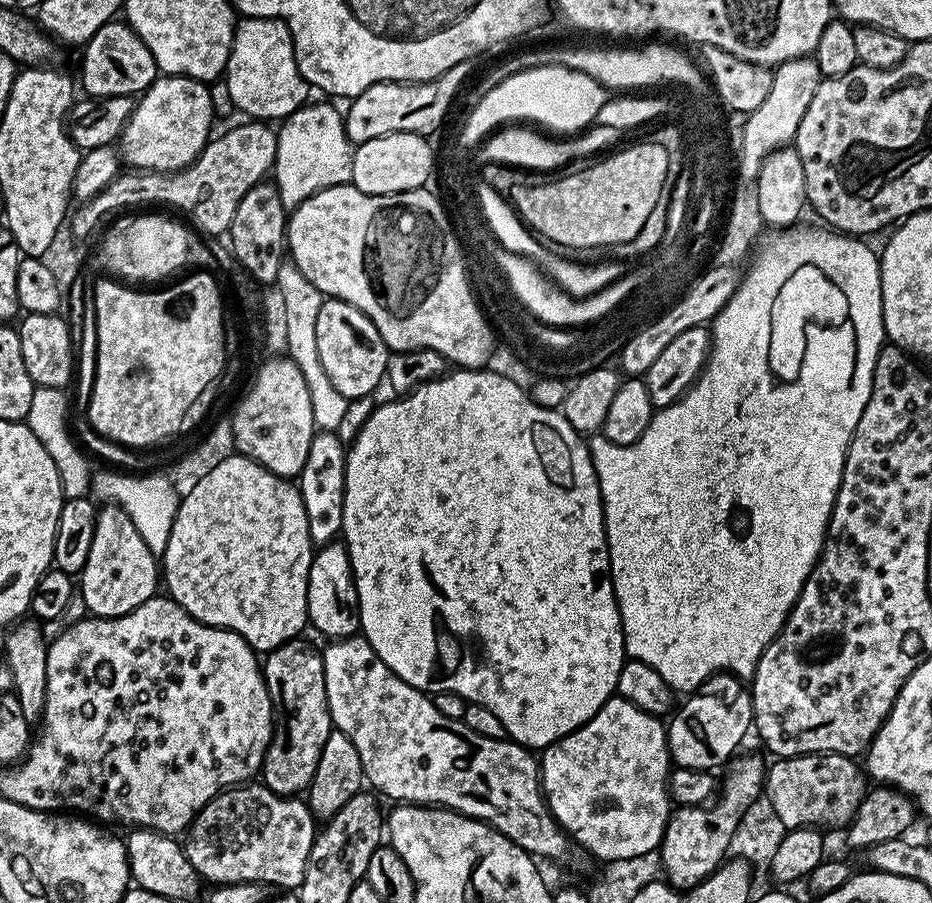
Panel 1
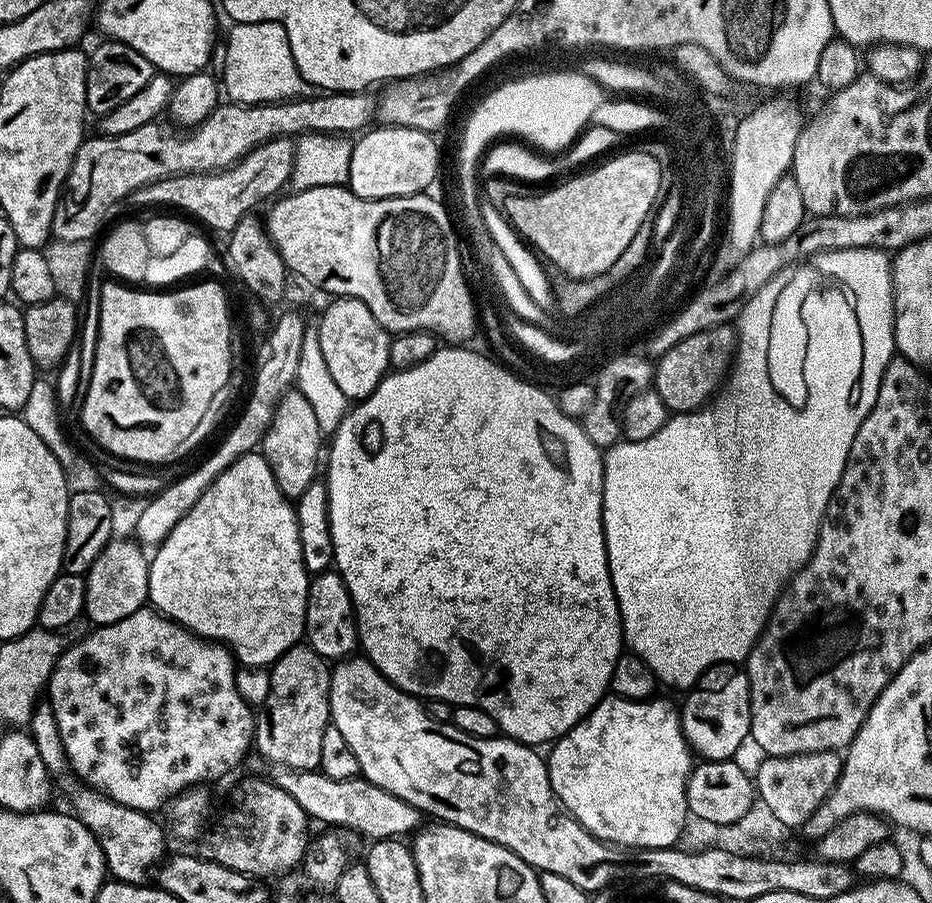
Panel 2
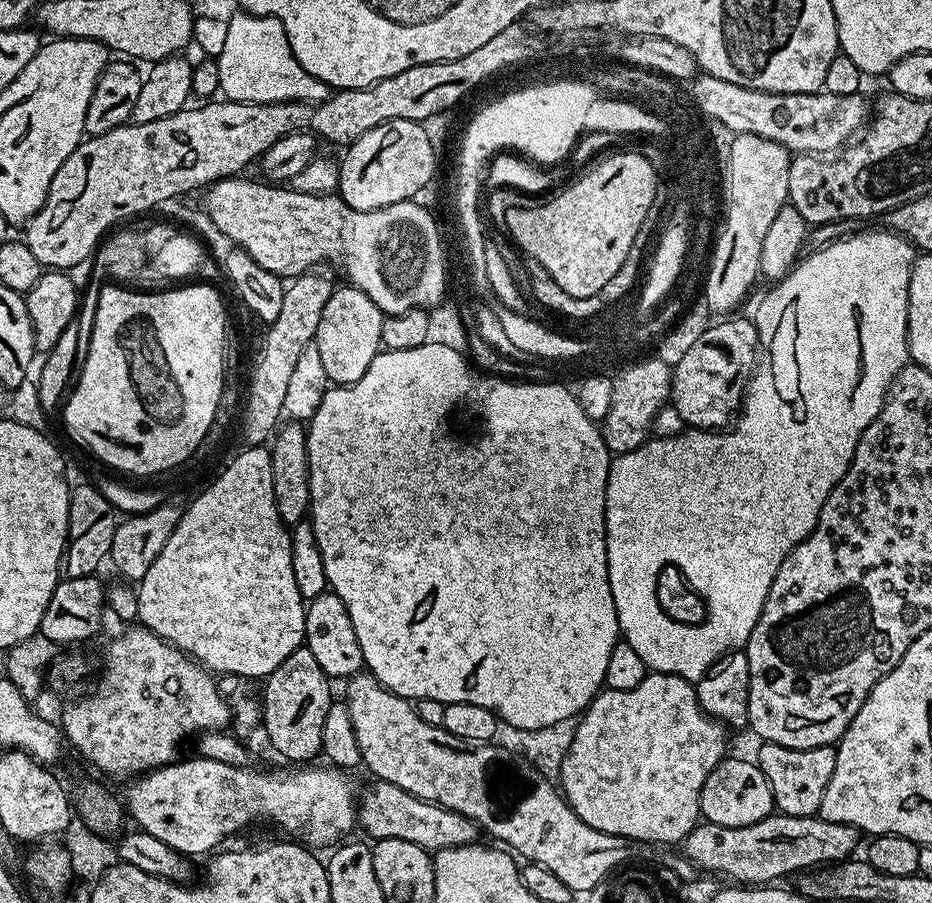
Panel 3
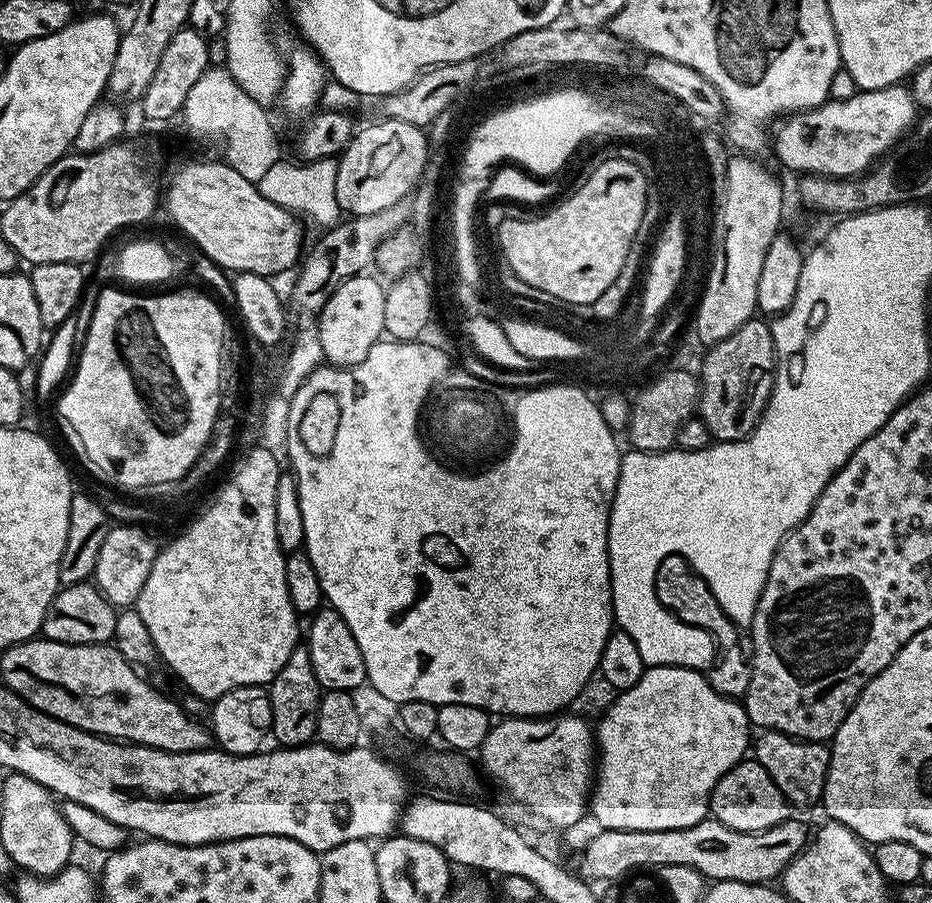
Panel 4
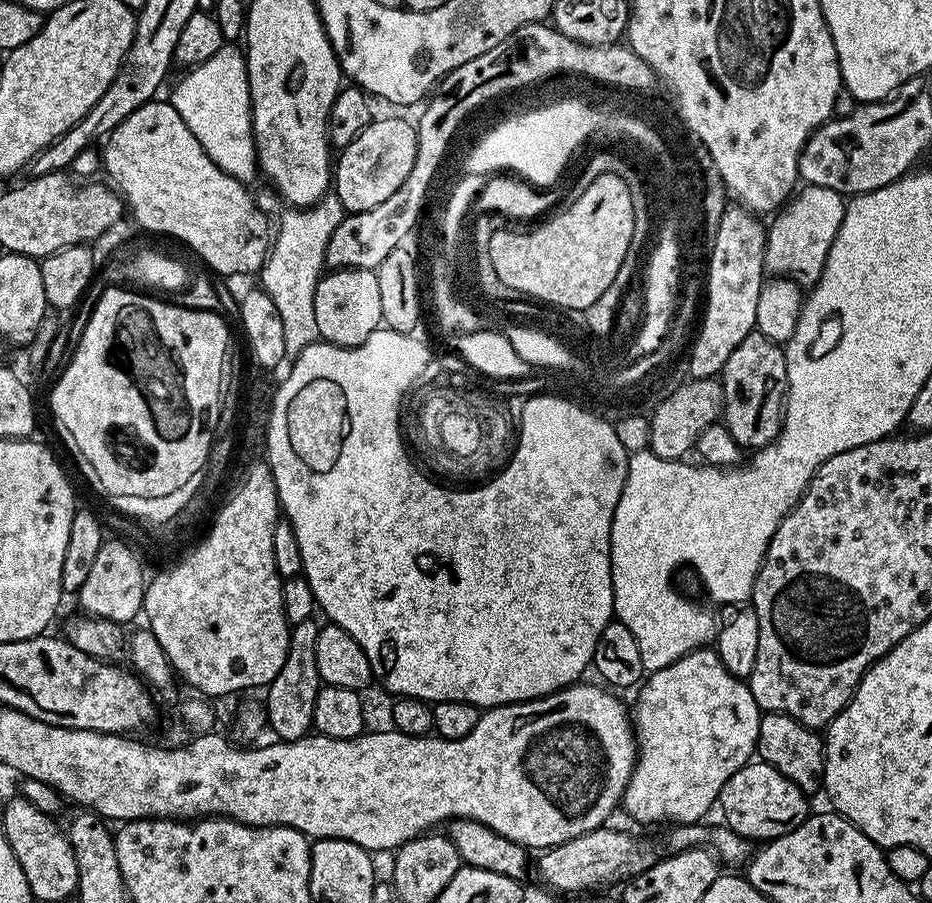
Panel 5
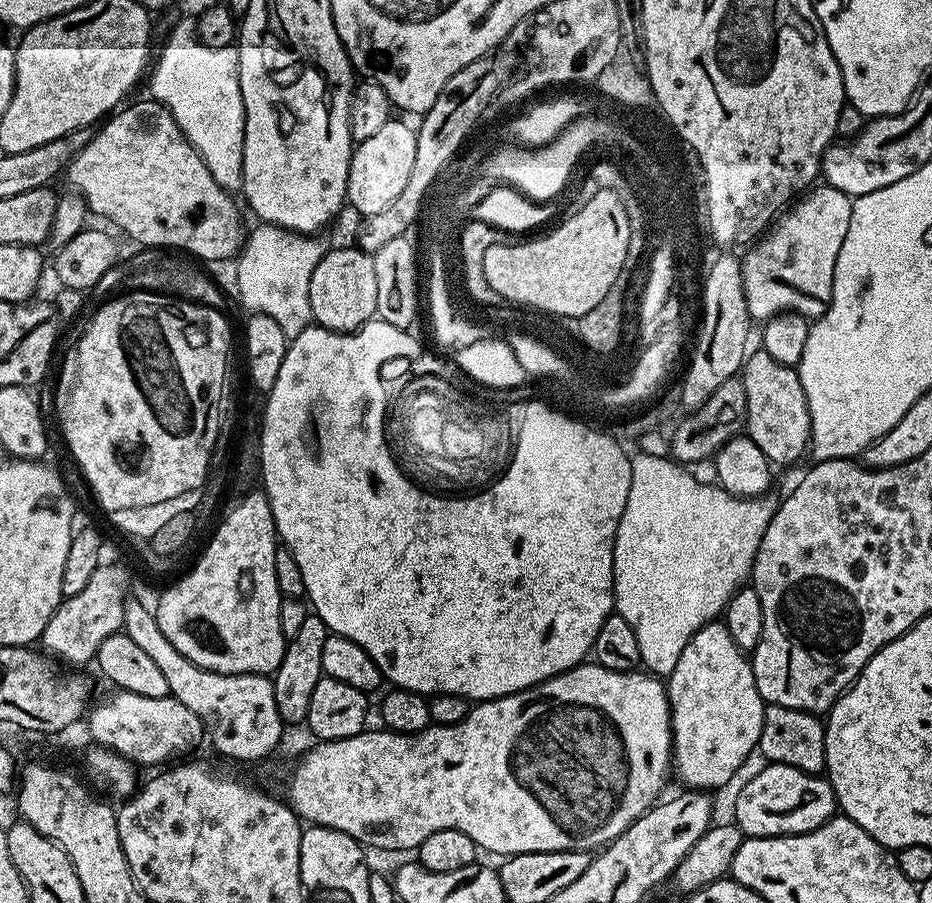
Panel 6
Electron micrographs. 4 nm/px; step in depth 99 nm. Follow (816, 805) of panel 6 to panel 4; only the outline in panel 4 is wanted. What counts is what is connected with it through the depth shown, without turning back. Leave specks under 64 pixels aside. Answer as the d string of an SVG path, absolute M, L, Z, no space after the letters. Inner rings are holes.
M752 758L741 760L716 783L710 801L710 812L715 820L722 822L722 826L730 826L730 830L742 830L743 832L761 832L770 826L778 826L789 820L790 812L788 811L790 811L790 805L782 794L782 790L774 786L770 774L766 774L766 770Z

